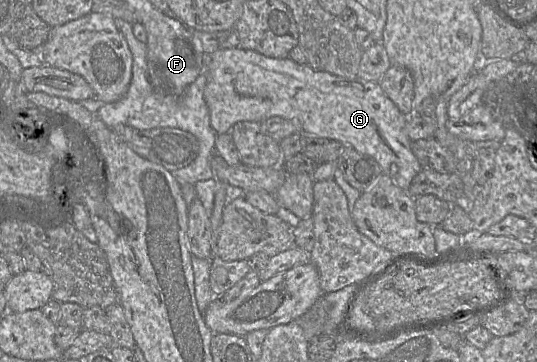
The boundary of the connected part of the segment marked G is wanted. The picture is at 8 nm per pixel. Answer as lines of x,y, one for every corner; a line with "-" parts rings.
239,47
219,48
206,55
206,73
204,100
210,114
210,125
216,134
229,133
238,122
262,122
271,117
281,117
295,123
304,135
333,139
371,156
378,162
383,174
389,176
405,192
422,169
406,134
407,116
385,95
378,82
348,80
327,72
315,71
308,64
297,64
289,57
270,58

